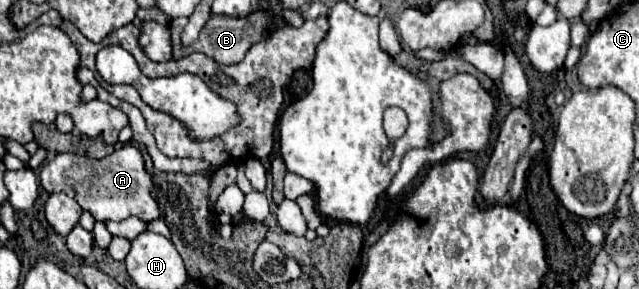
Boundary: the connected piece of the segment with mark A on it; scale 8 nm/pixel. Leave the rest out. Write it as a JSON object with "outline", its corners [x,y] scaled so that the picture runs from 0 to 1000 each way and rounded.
{"outline":[[[199,491],[161,554],[146,554],[121,533],[89,533],[64,588],[64,644],[77,671],[99,664],[124,699],[124,713],[149,747],[149,761],[196,761],[214,747],[221,761],[252,754],[249,713],[236,678],[239,616],[227,581],[224,526]]]}

